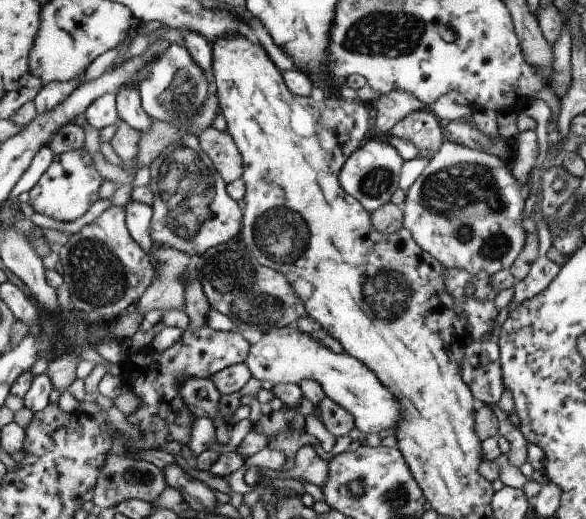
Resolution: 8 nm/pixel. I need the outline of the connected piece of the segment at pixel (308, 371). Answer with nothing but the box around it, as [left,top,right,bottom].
[245,328,405,435]

